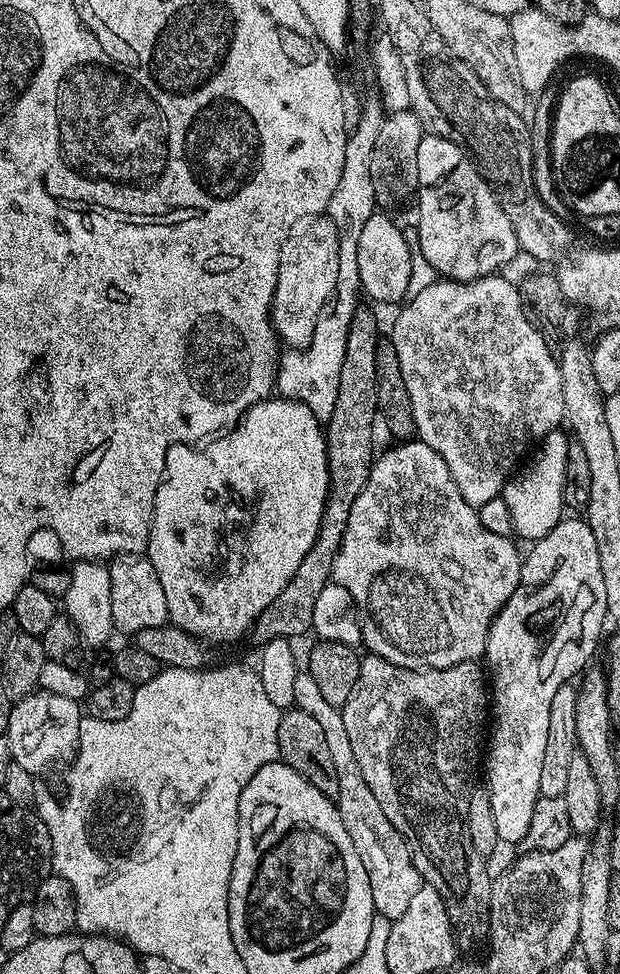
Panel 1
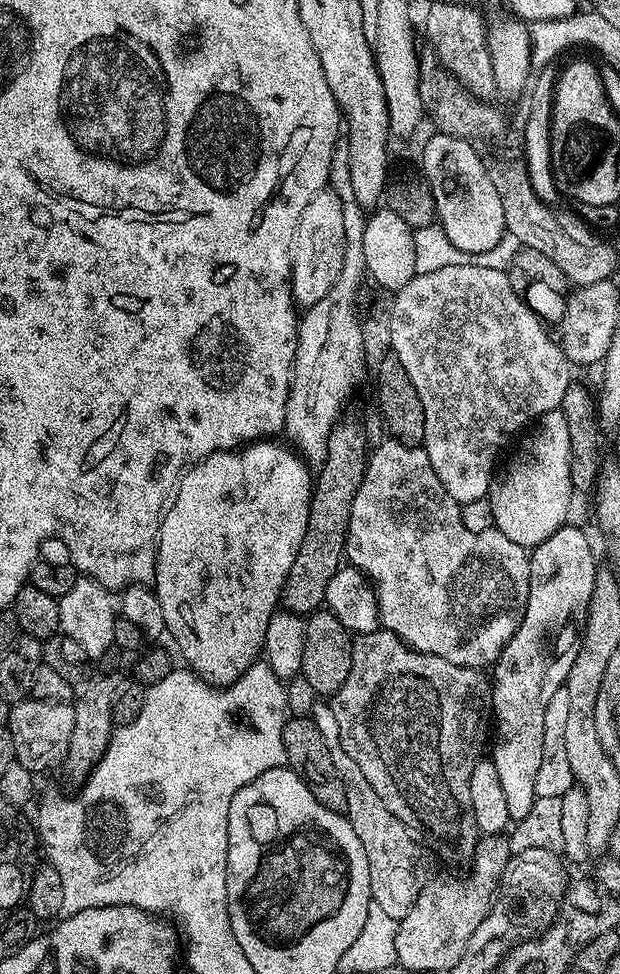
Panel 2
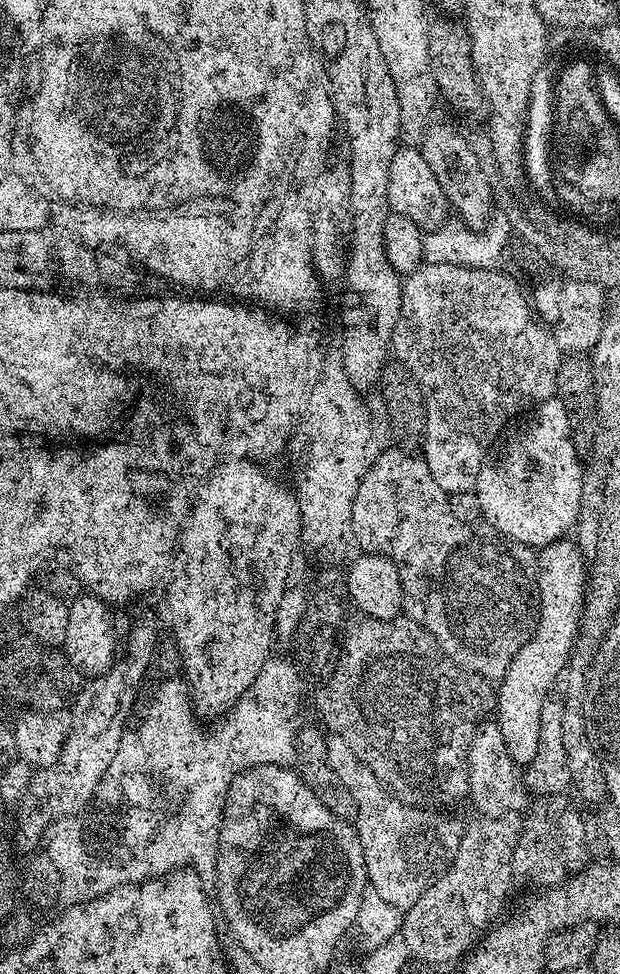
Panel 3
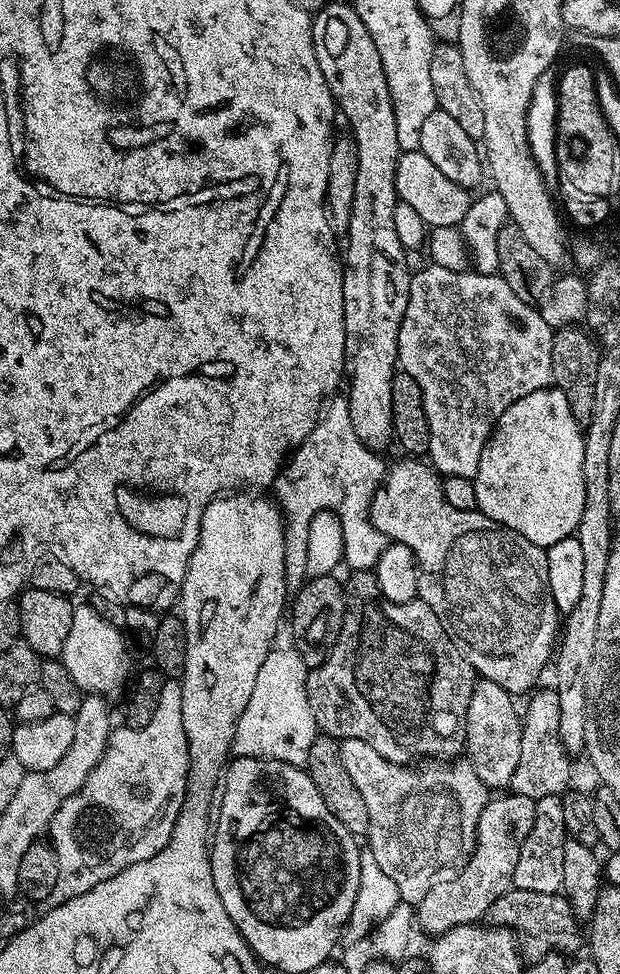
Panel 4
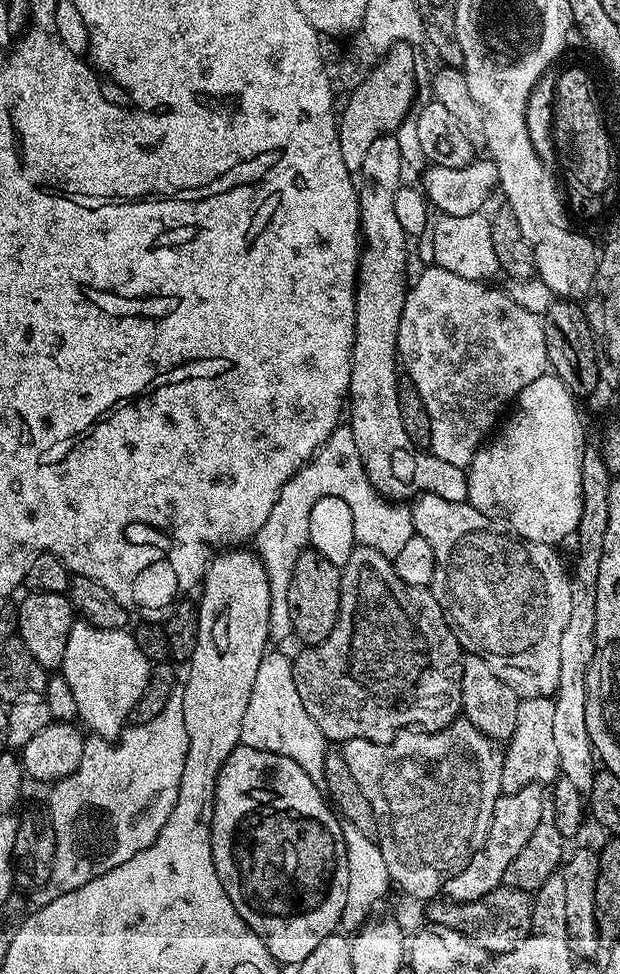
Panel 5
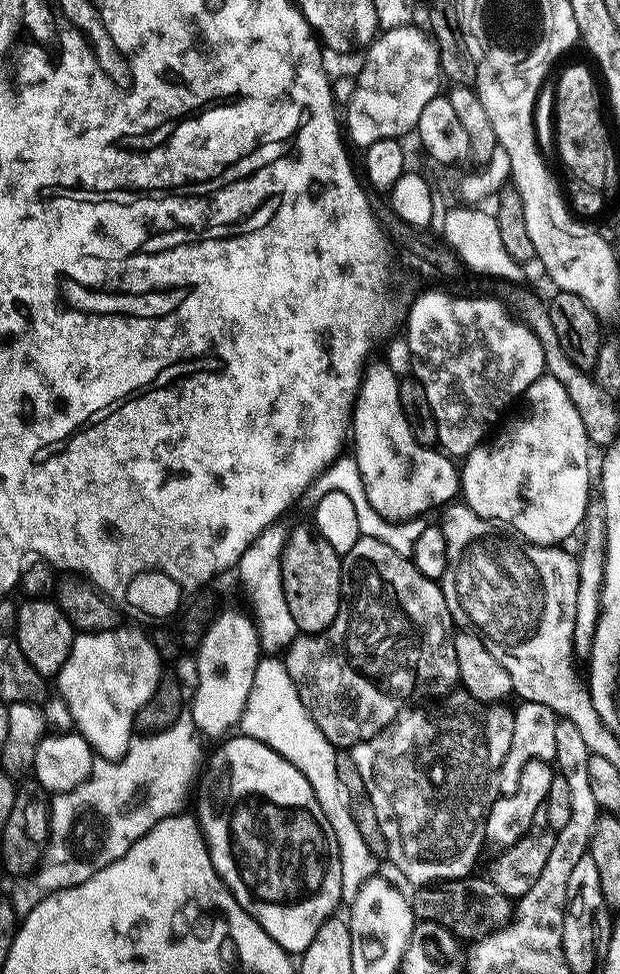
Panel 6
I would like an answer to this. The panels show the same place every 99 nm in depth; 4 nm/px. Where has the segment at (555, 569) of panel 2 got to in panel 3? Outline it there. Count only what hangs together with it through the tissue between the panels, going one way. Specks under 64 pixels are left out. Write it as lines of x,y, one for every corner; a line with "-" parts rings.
565,538
556,540
552,544
547,544
538,552
538,571
536,574
536,586
538,589
538,621
536,629
532,631
532,636
522,646
510,664
510,670
504,675
504,679
499,681
500,693
495,693
494,708
496,704
496,716
502,736
506,738
506,750
510,750
510,758
518,766
527,766
538,754
538,734
542,730
542,702
546,702
552,688
556,684
556,679
565,675
568,659
572,653
572,648
576,644
576,635
580,629
580,612
584,608
584,589
590,575
586,567
586,558
580,552
575,539

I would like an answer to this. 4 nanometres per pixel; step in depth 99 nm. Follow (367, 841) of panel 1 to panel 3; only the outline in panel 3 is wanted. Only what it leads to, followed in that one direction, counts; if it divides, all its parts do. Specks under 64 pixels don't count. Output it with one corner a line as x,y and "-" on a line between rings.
328,736
328,757
334,774
350,790
356,803
354,827
362,846
368,883
390,906
406,910
444,871
452,865
458,854
461,825
424,824
419,807
406,804
399,796
388,791
379,778
356,757
354,750
341,736

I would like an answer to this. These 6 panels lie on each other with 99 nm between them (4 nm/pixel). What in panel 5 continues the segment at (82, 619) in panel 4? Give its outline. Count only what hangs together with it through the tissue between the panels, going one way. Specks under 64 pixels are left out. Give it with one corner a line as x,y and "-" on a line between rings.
73,623
70,638
66,638
66,658
62,665
62,674
70,682
70,690
78,701
78,717
88,723
89,733
101,736
103,740
115,741
128,724
128,716
147,690
148,678
152,664
140,644
131,636
131,631
115,628
106,630
96,628
93,624

